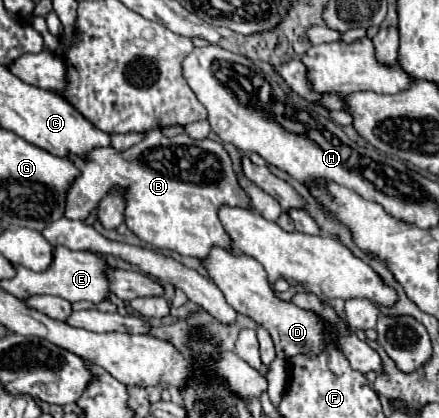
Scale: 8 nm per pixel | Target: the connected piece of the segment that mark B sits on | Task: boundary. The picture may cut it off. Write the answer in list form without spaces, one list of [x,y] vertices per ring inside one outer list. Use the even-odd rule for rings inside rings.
[[[149,130],[139,144],[131,146],[125,152],[115,152],[109,146],[93,150],[87,160],[79,158],[71,160],[81,170],[81,176],[71,184],[67,192],[65,218],[85,220],[87,214],[101,202],[101,198],[107,192],[111,192],[113,186],[123,186],[127,188],[125,222],[129,230],[135,232],[143,242],[159,250],[173,250],[179,252],[181,256],[195,256],[201,260],[209,256],[211,248],[229,248],[231,252],[235,252],[233,246],[229,244],[229,236],[225,236],[225,228],[221,228],[221,220],[217,220],[217,208],[221,208],[221,204],[229,204],[251,210],[251,200],[245,194],[245,190],[239,186],[231,166],[231,158],[221,142],[215,142],[211,138],[193,140],[187,134],[177,134],[173,138],[167,138],[163,136],[161,130]]]

